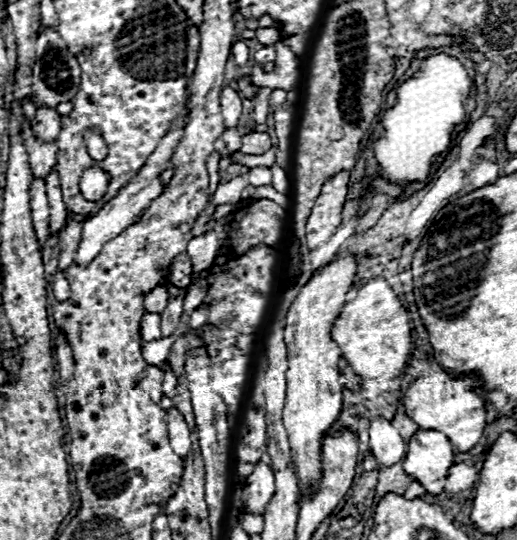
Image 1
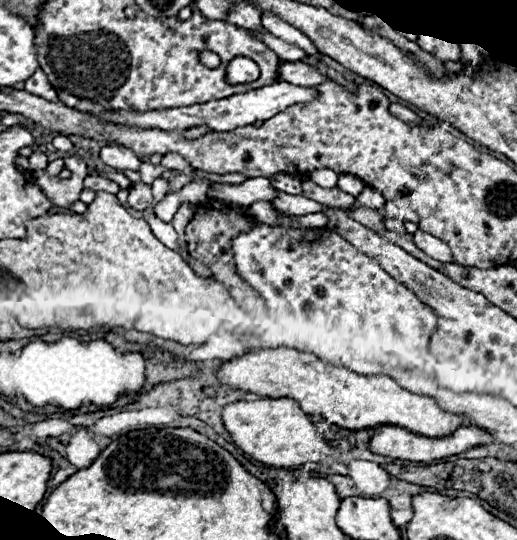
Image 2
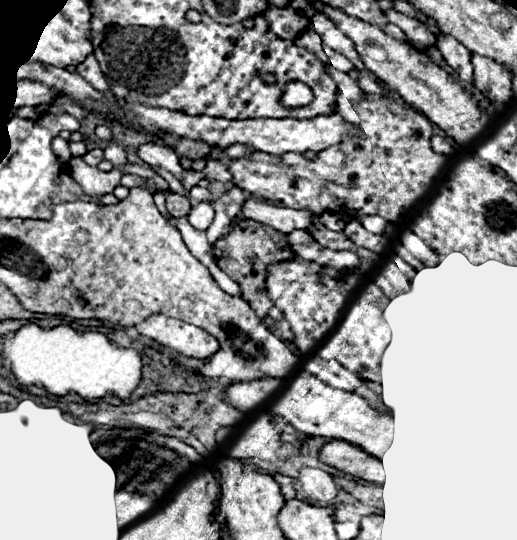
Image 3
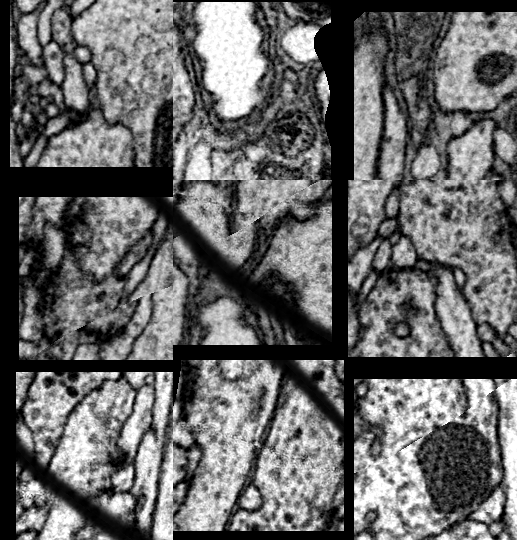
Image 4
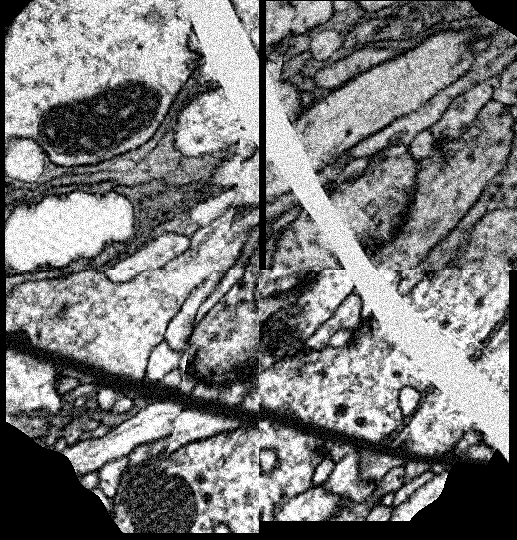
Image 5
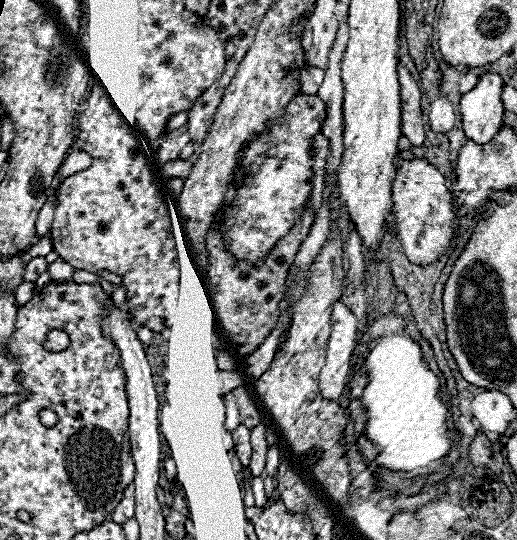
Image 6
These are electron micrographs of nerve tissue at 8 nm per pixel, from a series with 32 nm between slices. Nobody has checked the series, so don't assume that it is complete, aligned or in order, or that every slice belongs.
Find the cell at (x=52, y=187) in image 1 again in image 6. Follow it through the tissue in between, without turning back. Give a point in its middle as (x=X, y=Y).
(x=30, y=271)

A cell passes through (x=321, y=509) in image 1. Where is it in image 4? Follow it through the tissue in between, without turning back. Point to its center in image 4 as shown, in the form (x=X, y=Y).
(x=389, y=165)

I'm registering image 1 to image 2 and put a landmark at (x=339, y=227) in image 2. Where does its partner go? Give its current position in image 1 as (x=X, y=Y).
(x=198, y=337)

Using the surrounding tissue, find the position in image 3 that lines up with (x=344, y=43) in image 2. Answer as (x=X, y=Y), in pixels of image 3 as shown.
(x=394, y=64)

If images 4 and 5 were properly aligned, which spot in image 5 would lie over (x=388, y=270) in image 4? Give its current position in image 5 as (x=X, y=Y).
(x=325, y=448)

